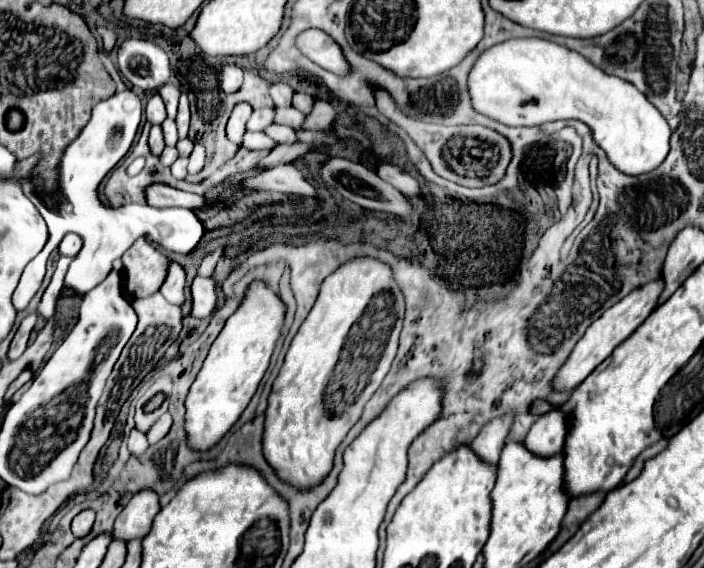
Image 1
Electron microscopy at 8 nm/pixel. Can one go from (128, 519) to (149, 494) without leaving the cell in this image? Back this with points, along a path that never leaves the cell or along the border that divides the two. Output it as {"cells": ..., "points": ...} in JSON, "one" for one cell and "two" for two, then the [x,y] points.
{"cells":"one","points":[[141,507]]}

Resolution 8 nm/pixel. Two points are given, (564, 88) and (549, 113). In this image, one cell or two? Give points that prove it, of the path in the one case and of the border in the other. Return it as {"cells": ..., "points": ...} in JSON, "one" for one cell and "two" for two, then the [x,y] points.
{"cells":"one","points":[[559,100]]}

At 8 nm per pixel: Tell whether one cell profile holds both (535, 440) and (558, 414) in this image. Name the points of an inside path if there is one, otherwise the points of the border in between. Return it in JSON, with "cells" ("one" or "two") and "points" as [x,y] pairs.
{"cells":"one","points":[[540,440]]}

